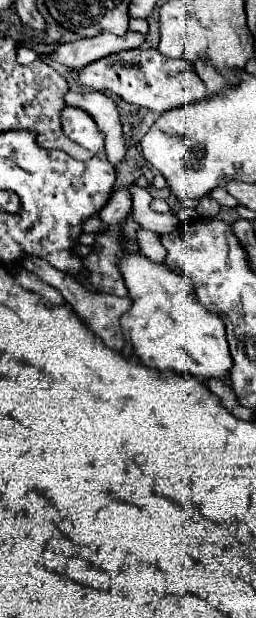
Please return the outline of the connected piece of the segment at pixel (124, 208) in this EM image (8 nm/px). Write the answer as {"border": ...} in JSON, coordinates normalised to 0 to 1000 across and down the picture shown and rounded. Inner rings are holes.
{"border":[[[477,301],[438,314],[422,333],[398,340],[398,359],[422,366],[453,366],[461,356],[484,356],[500,350],[508,337],[516,337],[516,314],[500,304]]]}

